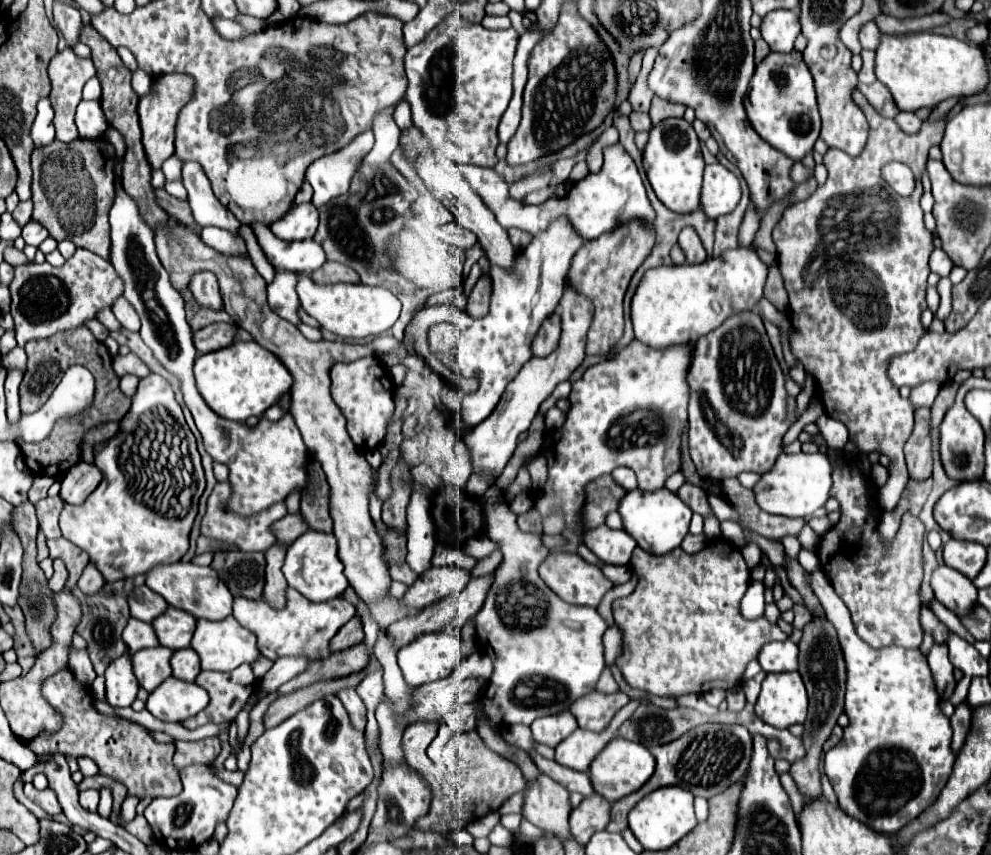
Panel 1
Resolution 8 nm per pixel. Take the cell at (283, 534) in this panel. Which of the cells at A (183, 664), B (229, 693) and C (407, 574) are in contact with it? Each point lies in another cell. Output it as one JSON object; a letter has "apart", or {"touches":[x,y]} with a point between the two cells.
{"A":"apart","B":"apart","C":"apart"}

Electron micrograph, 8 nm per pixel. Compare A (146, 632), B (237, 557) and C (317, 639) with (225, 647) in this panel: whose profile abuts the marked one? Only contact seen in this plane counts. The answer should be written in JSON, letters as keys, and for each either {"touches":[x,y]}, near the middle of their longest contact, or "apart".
{"A":"apart","B":"apart","C":{"touches":[249,630]}}

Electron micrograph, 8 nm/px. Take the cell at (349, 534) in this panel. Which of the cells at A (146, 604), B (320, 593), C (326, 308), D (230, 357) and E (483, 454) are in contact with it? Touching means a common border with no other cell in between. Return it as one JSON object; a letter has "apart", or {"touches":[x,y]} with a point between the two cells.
{"A":"apart","B":{"touches":[340,560]},"C":{"touches":[357,343]},"D":{"touches":[277,358]},"E":"apart"}

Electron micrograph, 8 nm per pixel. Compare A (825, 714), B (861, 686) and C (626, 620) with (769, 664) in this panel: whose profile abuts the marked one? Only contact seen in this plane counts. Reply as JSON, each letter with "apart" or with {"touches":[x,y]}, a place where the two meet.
{"A":{"touches":[798,657]},"B":"apart","C":{"touches":[769,641]}}

